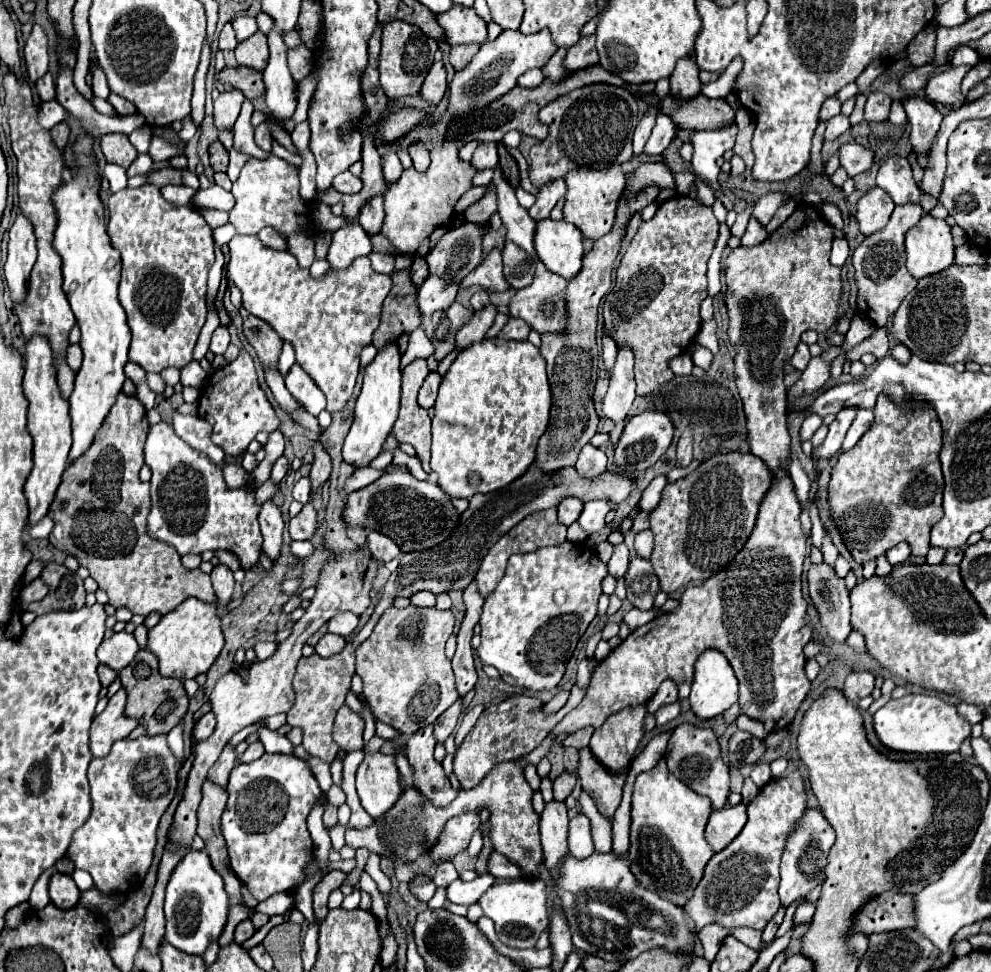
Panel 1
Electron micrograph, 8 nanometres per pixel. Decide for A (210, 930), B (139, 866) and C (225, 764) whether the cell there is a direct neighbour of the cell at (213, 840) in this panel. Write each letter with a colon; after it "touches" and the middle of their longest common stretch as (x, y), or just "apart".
A: touches (219, 874)
B: apart
C: touches (216, 783)

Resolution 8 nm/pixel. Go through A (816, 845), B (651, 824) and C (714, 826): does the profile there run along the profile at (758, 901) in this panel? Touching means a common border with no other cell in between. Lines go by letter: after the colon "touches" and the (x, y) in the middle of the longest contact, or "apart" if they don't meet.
A: touches (781, 857)
B: touches (700, 880)
C: touches (738, 832)

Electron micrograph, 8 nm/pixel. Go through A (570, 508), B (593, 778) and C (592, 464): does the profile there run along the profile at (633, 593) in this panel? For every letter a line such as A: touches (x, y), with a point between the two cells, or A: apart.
A: apart
B: apart
C: apart

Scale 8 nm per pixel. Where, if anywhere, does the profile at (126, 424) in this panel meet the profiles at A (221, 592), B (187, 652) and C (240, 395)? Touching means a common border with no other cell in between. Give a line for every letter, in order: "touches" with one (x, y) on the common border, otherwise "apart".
A: touches (212, 588)
B: touches (186, 599)
C: apart

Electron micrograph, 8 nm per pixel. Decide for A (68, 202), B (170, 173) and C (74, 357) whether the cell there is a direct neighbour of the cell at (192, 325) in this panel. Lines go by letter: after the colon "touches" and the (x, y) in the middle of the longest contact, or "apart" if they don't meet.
A: touches (117, 289)
B: touches (153, 184)
C: apart

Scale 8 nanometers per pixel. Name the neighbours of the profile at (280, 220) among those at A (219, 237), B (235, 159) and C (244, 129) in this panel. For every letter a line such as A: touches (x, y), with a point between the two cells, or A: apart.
A: touches (234, 227)
B: touches (240, 170)
C: touches (260, 158)

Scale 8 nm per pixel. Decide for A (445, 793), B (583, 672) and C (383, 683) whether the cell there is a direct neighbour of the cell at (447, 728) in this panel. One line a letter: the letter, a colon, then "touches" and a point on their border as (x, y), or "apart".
A: touches (434, 734)
B: apart
C: touches (445, 709)

